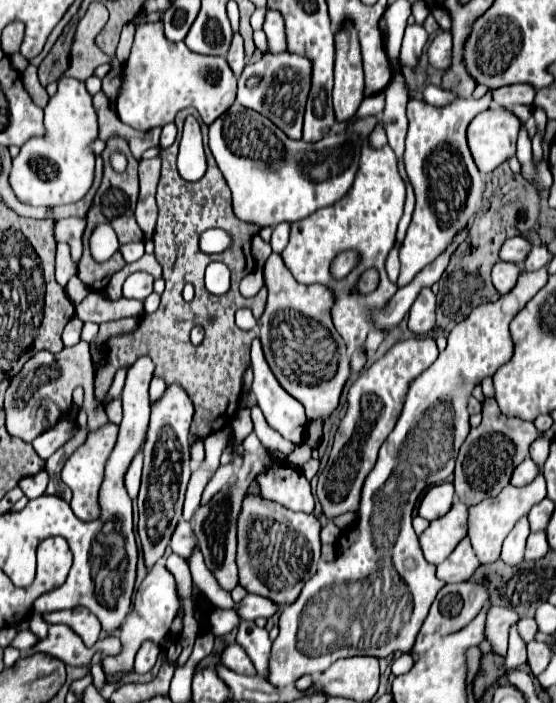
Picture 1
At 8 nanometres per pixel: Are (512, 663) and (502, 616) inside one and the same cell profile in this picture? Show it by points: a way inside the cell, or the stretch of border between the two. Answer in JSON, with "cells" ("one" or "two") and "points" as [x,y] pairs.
{"cells":"two","points":[[504,658],[507,655],[507,650],[509,647],[509,628],[513,624],[517,624]]}

